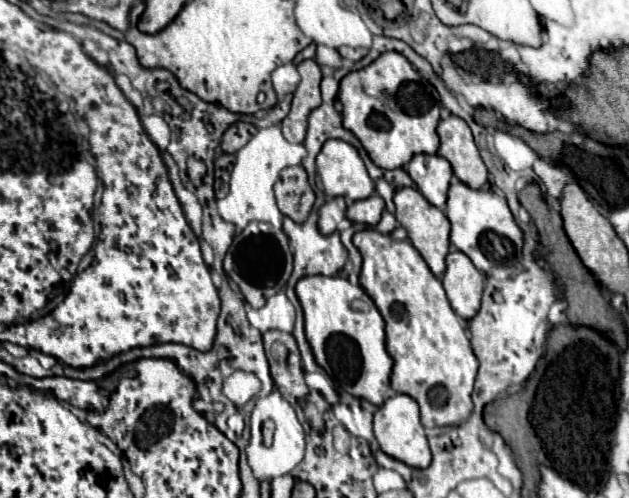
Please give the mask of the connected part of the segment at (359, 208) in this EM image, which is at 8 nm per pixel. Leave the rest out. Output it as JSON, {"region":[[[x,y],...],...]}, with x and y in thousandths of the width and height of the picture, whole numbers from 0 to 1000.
{"region":[[[591,390],[588,398],[560,406],[550,422],[550,438],[560,446],[569,446],[569,450],[598,454],[604,446],[607,426],[610,426],[610,402],[601,390]]]}

